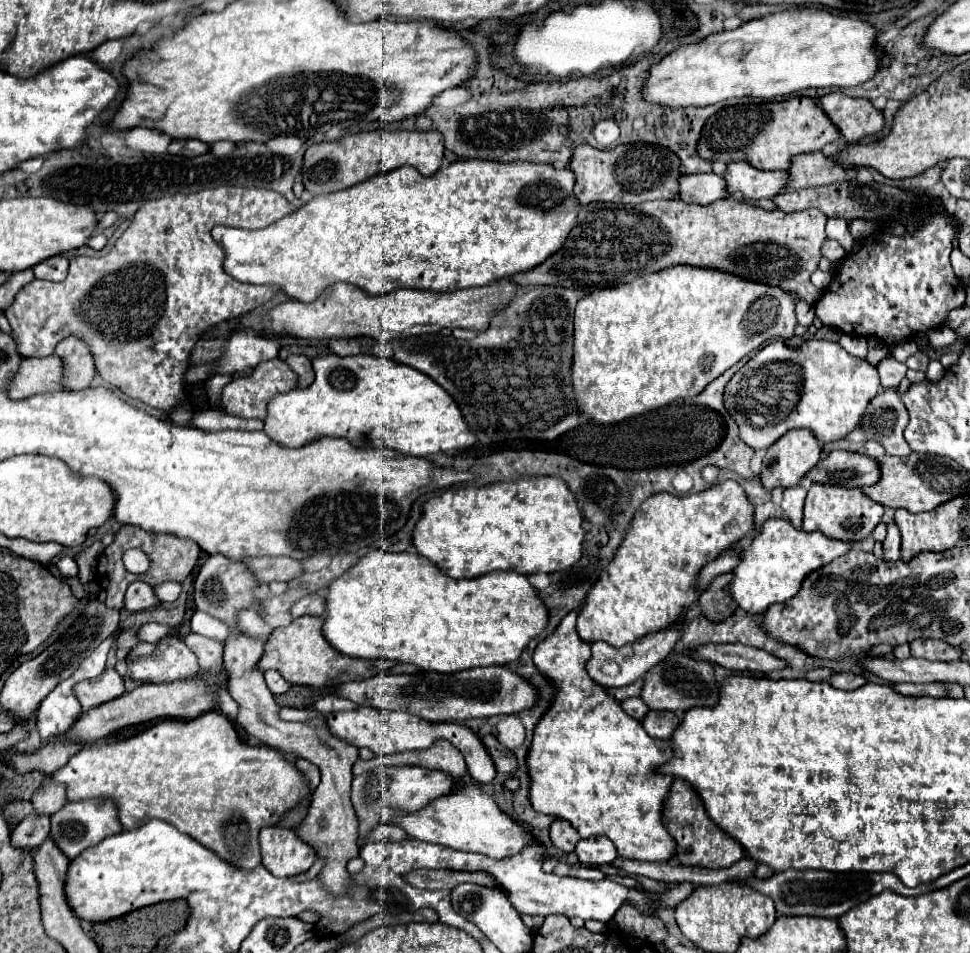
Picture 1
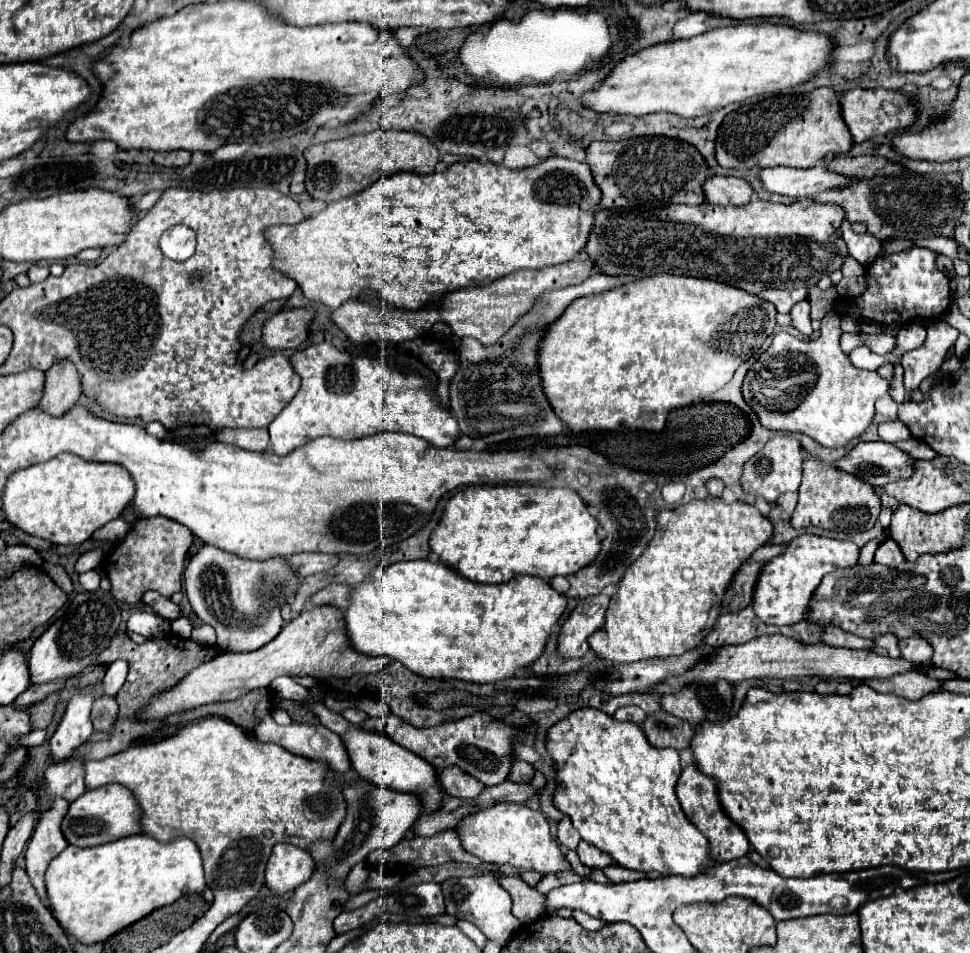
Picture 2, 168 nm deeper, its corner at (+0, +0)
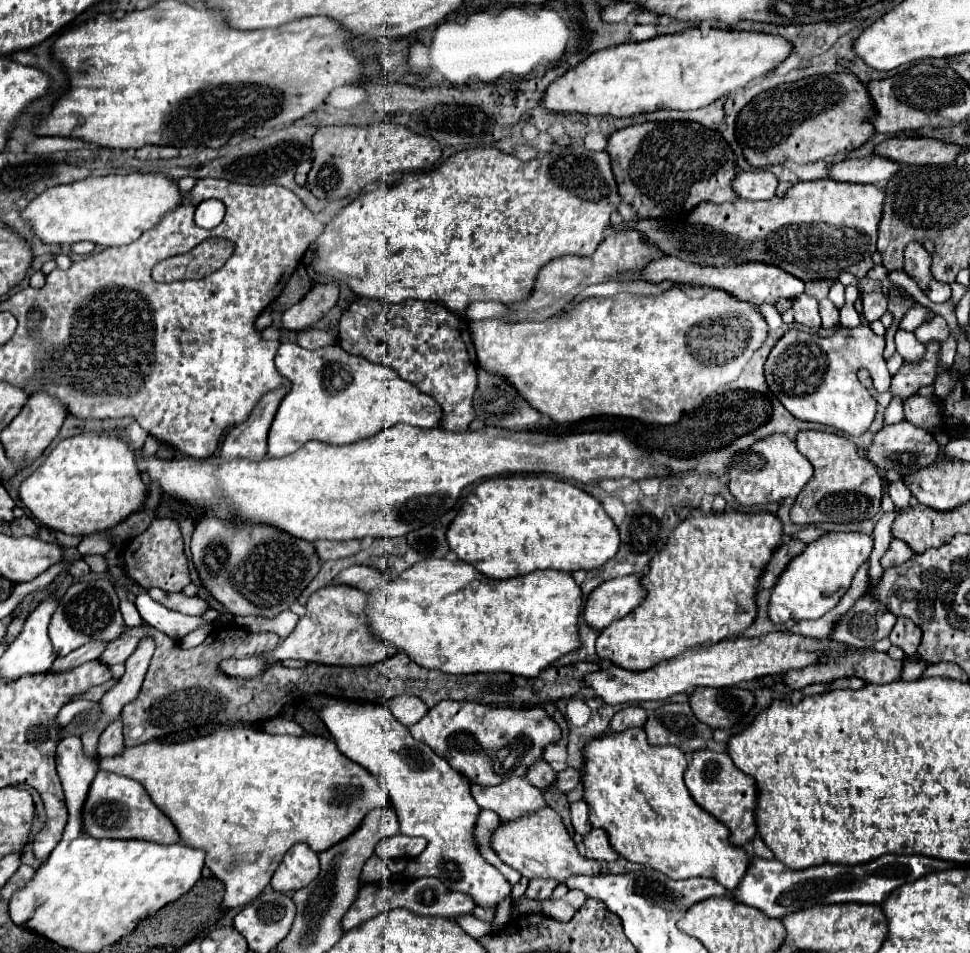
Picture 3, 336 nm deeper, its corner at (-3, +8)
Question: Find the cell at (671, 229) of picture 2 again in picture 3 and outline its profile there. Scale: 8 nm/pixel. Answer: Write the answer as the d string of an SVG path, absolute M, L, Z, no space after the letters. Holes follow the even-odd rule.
M830 177L816 181L798 181L784 197L772 197L768 201L744 201L738 199L734 203L702 203L694 213L682 219L654 219L654 221L636 221L622 223L620 229L638 229L642 235L648 235L650 243L654 243L666 255L682 257L686 261L698 261L704 265L730 265L730 263L748 263L748 261L764 261L774 263L788 271L790 275L802 281L816 279L836 279L842 271L854 273L856 277L866 277L866 273L874 267L872 255L876 251L878 239L878 223L882 219L882 205L886 199L886 191L878 185L870 183L846 183L834 181Z

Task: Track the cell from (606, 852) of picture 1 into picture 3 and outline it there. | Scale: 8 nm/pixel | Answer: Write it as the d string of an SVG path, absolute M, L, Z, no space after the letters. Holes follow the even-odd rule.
M592 829L584 837L584 845L586 845L586 857L588 859L596 859L596 861L604 861L604 863L618 859L618 853L610 847L608 835L602 829Z

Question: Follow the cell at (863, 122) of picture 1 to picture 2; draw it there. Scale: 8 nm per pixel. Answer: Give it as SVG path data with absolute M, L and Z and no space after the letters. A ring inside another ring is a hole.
M851 89L839 99L841 115L853 135L855 143L873 139L877 135L887 135L893 131L907 129L915 121L913 105L909 103L909 97L905 97L901 91L887 91L887 89Z

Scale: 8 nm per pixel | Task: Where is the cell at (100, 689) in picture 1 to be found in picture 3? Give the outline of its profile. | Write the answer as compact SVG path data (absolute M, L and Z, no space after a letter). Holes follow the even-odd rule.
M112 721L98 741L98 757L114 757L126 749L124 737L122 737L122 721Z

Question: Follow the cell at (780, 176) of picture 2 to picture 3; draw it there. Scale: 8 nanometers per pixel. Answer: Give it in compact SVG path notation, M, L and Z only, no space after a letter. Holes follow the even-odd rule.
M870 155L864 159L844 159L830 165L830 177L850 183L874 183L886 185L900 169L900 163L880 155Z

